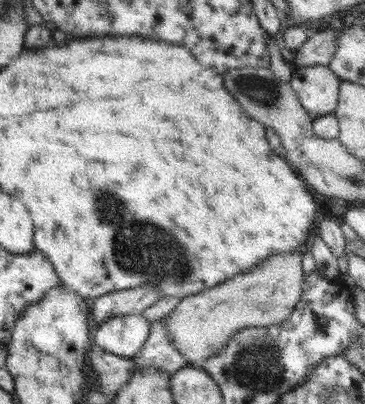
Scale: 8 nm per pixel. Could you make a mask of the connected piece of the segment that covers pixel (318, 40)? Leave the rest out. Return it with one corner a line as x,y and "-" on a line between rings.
339,30
319,31
307,38
289,63
291,70
300,66
327,66
328,61
333,57
335,49
335,38

